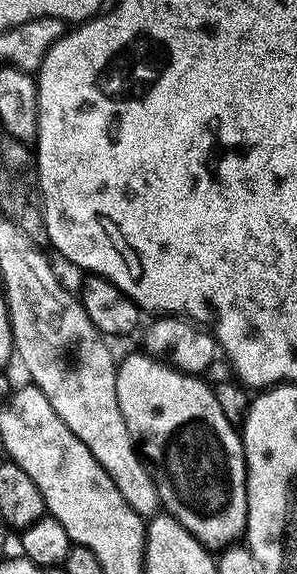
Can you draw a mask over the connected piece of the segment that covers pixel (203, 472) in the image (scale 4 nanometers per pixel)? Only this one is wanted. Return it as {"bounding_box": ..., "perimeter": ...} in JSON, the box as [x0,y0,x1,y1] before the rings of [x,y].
{"bounding_box":[115,352,247,551],"perimeter":[[[148,352],[129,353],[120,358],[115,379],[115,395],[119,395],[119,411],[127,423],[127,431],[149,467],[157,488],[157,500],[164,512],[173,516],[210,551],[220,551],[244,534],[247,523],[247,479],[245,448],[238,426],[230,423],[213,394],[214,386],[200,376],[174,369],[164,360]]]}

